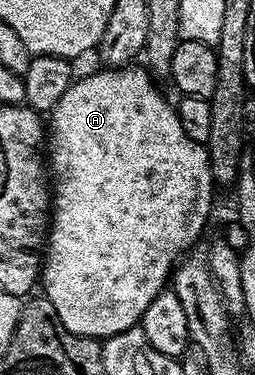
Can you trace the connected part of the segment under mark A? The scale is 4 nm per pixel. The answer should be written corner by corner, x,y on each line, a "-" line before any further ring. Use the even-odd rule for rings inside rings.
104,66
99,70
101,72
92,72
89,76
73,79
72,85
66,90
66,94
62,94
62,98
58,98
58,102
52,108
50,113
50,148
52,144
52,156
50,152
50,227
48,229
48,243
42,261
42,292
48,297
48,301
54,306
54,310
58,314
58,318
62,322
62,326
66,326
66,330
70,330
79,336
90,336
93,338
107,338
118,334
122,330
137,327
140,319
146,314
146,306
150,306
150,302
154,302
154,298
162,291
165,291
166,285
169,283
170,277
173,275
174,265
195,245
195,240
204,232
204,227
208,224
208,215
212,212
212,191
214,185
212,183
212,171
210,170
210,162
208,161
208,149
203,144
194,142
194,138
189,138
186,130
182,130
182,122
178,122
178,114
175,107
156,89
156,84
151,80
147,67
141,66

